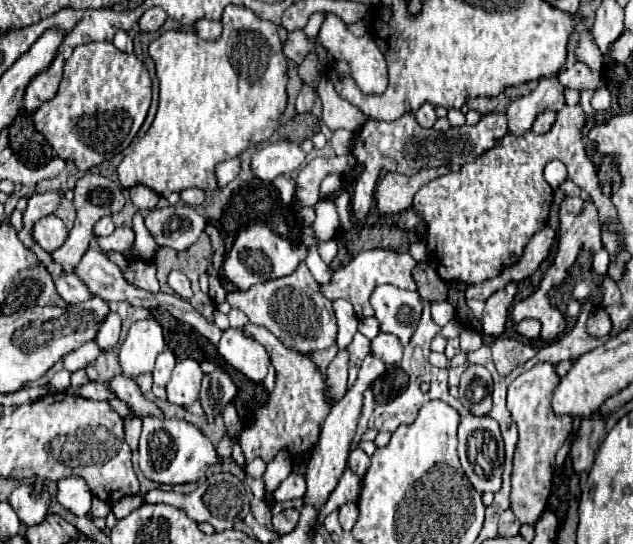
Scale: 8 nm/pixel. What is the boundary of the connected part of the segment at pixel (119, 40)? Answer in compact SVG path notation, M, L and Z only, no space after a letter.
M118 30L116 32L116 36L114 36L114 46L118 48L118 50L124 50L124 52L132 52L132 38L128 36L128 32L124 32L124 30Z

